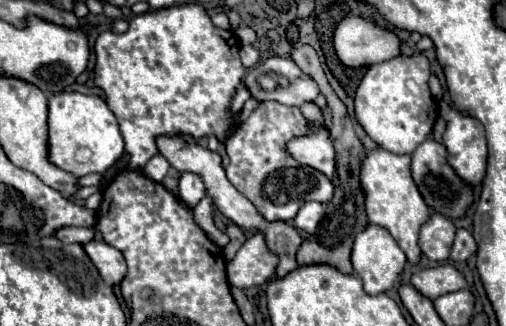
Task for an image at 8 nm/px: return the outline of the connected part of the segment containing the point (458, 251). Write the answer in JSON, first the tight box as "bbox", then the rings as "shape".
{"bbox":[450,228,476,262],"shape":[[[464,228],[456,230],[456,240],[454,240],[454,246],[452,246],[450,260],[454,260],[454,262],[464,262],[464,260],[468,260],[474,252],[476,252],[476,240],[474,240],[474,236],[472,236],[468,230],[464,230]]]}

